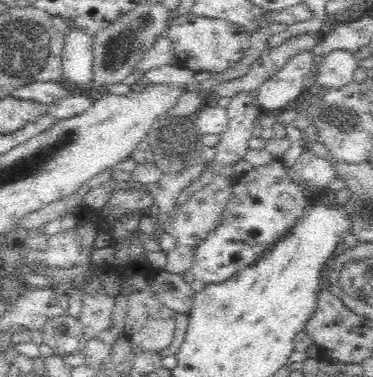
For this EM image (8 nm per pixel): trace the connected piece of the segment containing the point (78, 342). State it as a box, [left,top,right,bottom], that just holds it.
[42,314,85,357]

